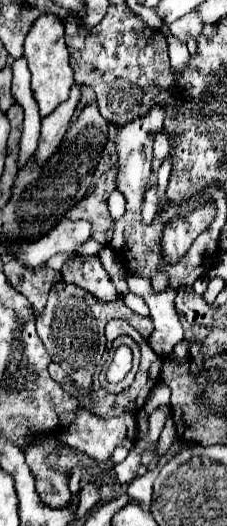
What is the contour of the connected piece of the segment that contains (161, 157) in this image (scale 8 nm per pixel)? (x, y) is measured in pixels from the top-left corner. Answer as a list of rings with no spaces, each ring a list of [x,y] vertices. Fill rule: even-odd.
[[[165,131],[157,133],[157,137],[155,137],[155,159],[159,163],[171,159],[171,147],[169,147],[169,139],[167,139]]]

